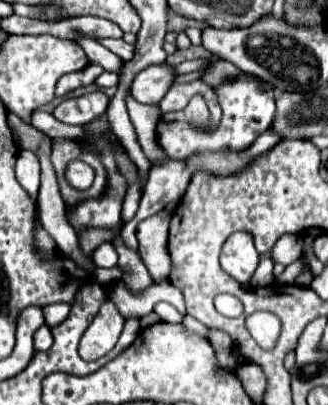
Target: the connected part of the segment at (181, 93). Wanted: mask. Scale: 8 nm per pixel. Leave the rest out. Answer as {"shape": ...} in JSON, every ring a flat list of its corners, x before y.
{"shape":[[200,79,192,81,192,83,176,83,176,85,172,85,172,89,166,93,158,104,161,115,182,111,188,105,188,99,192,99,192,95,196,95,196,93,202,93,204,99,206,99,206,105,208,105,210,111,211,124,219,124,222,118,222,109,216,103,216,91,208,83,200,83]]}

